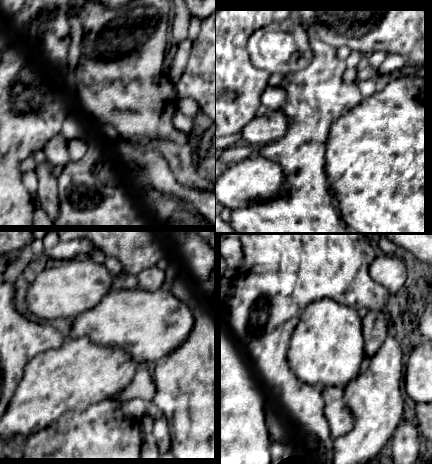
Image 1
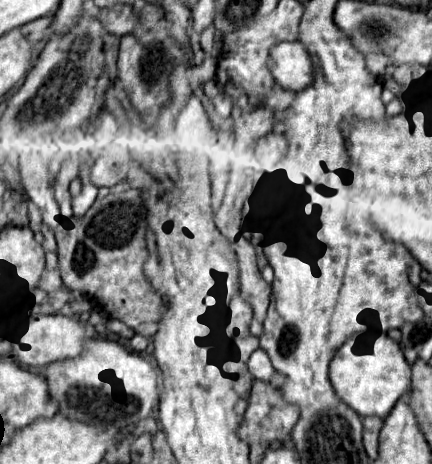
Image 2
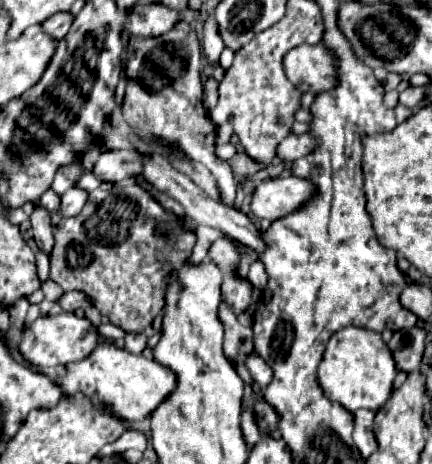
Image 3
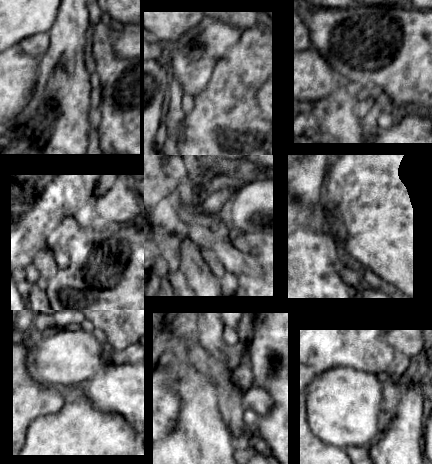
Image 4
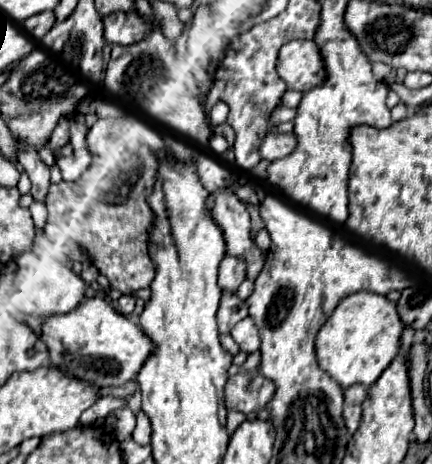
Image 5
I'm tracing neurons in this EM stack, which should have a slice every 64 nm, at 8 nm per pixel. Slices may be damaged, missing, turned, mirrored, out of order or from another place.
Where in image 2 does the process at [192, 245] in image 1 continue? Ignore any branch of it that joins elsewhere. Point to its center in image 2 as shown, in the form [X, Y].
[240, 318]

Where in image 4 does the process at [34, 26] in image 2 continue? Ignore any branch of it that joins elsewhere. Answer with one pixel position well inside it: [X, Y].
[37, 46]

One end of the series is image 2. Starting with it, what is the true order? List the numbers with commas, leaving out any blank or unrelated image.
2, 5, 3, 1, 4

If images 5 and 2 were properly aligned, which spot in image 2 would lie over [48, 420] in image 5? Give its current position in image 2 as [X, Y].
[73, 459]

